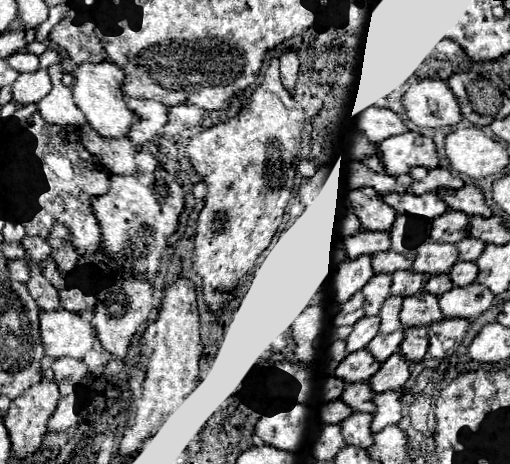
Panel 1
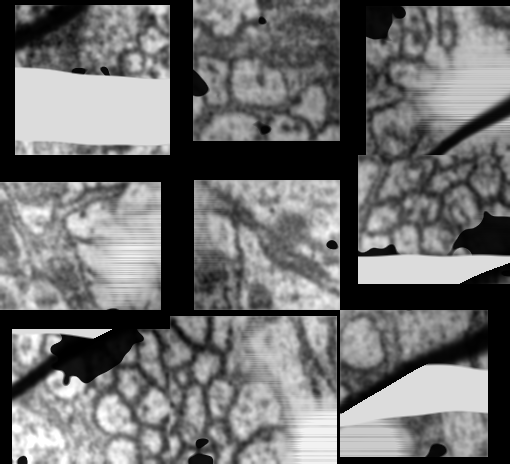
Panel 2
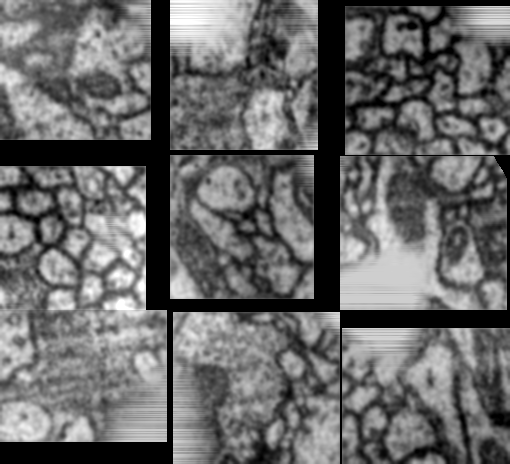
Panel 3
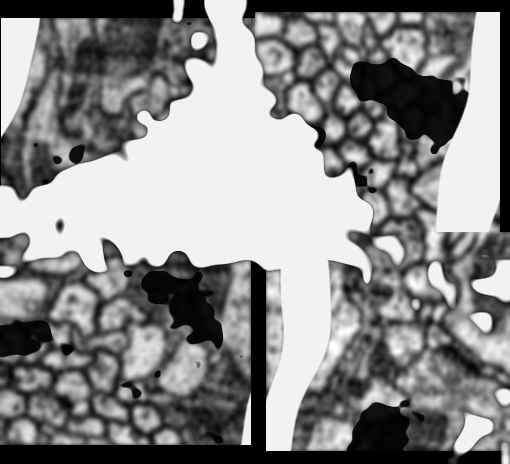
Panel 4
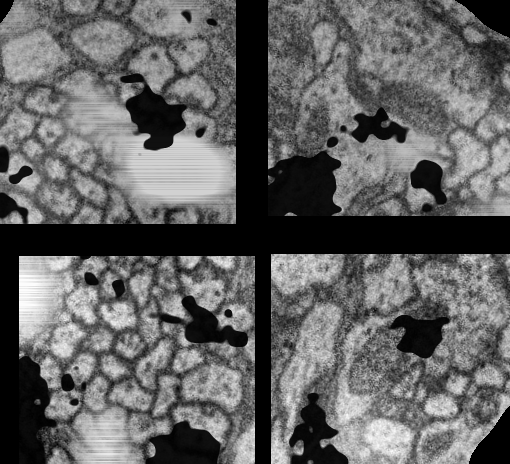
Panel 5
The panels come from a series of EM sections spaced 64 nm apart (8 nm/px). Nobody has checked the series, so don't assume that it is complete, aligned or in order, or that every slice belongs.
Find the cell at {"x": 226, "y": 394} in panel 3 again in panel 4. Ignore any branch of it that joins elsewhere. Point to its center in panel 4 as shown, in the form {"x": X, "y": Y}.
{"x": 163, "y": 22}

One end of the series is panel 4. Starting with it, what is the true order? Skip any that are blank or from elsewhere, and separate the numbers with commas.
4, 3, 2, 5, 1

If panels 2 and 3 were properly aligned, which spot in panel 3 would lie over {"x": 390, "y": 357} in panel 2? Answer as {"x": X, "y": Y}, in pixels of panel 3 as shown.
{"x": 176, "y": 79}

